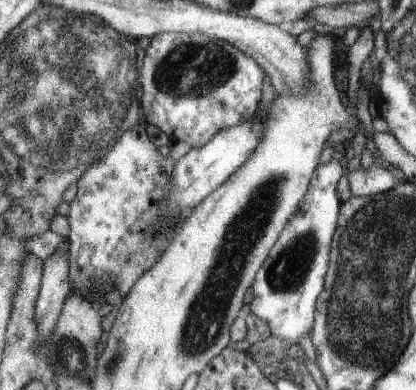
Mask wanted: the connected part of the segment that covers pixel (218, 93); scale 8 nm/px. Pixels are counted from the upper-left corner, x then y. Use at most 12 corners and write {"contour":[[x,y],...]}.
{"contour":[[167,32],[141,110],[171,143],[253,116],[263,74],[231,43]]}

